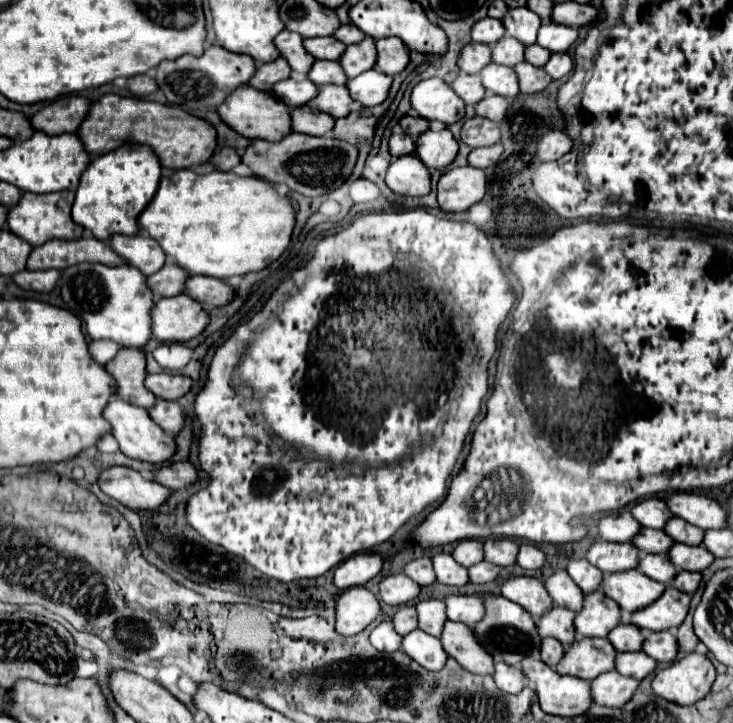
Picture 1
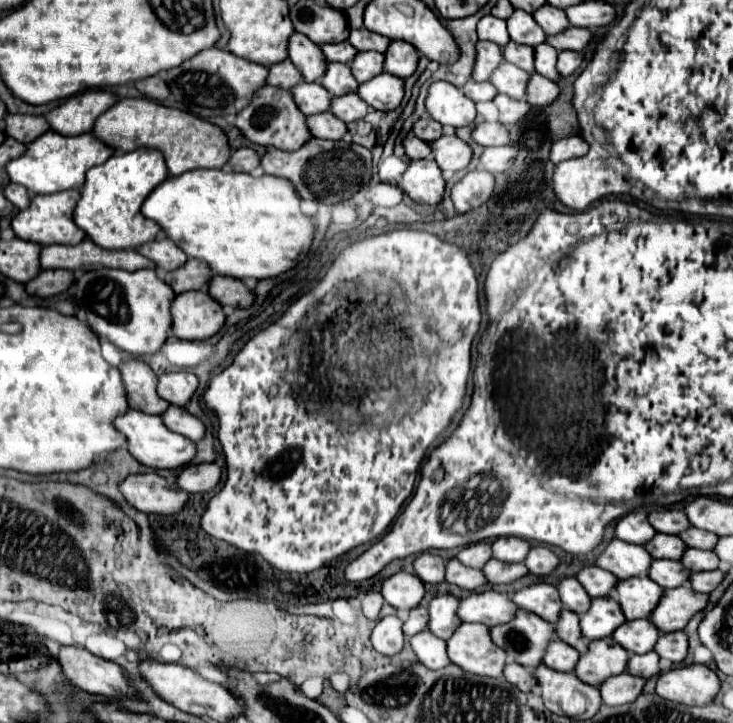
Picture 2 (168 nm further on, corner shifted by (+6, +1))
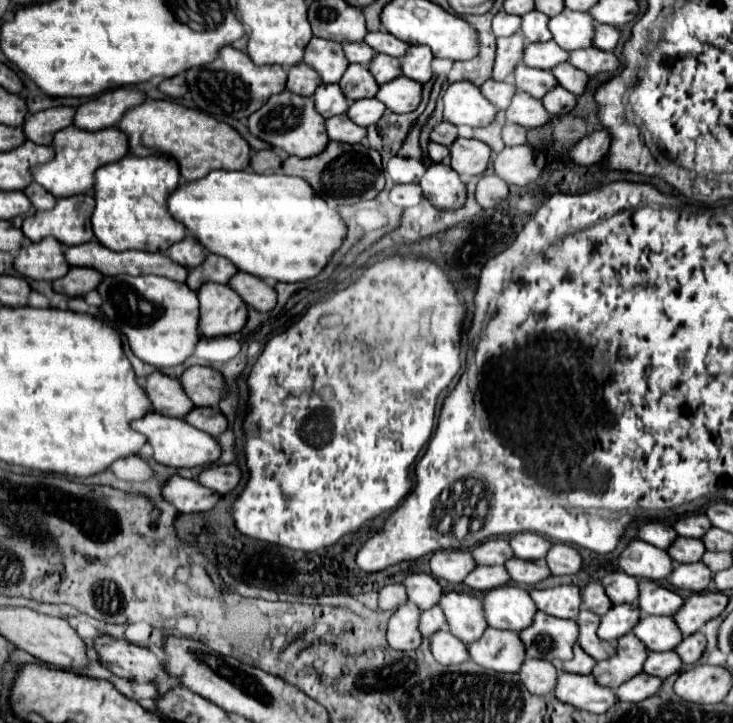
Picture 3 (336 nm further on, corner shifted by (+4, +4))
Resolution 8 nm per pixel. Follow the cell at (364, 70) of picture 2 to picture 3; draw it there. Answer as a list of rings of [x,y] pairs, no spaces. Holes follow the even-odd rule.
[[[378,54],[376,60],[372,60],[372,64],[368,68],[370,68],[370,72],[372,72],[372,76],[376,78],[378,84],[392,82],[394,78],[398,78],[402,74],[400,60],[398,58],[392,58],[388,54]]]

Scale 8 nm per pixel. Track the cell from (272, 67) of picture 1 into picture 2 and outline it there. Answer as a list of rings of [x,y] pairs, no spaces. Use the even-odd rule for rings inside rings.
[[[284,59],[272,67],[268,67],[268,77],[266,83],[272,87],[282,87],[282,89],[290,89],[294,87],[294,83],[302,81],[300,71],[292,65],[290,59]]]

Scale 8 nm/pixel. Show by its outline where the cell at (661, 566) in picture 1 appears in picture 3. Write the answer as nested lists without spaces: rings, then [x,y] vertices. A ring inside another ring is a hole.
[[[678,564],[670,574],[670,584],[690,592],[704,592],[714,586],[714,574],[706,564]]]

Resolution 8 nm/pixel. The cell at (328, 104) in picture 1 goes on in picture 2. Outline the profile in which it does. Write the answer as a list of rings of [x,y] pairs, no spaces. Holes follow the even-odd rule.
[[[346,93],[330,99],[330,111],[344,123],[352,123],[362,119],[370,111],[370,107],[356,93]]]

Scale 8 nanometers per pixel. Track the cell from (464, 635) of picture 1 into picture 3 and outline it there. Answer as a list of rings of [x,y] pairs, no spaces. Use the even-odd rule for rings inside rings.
[[[488,628],[480,640],[468,644],[470,658],[496,672],[520,672],[526,658],[524,642],[516,632]]]

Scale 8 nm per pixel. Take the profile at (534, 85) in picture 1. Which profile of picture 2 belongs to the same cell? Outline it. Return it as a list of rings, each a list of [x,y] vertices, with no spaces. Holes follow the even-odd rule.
[[[536,71],[530,73],[528,87],[526,87],[526,101],[530,105],[544,107],[544,105],[552,103],[556,97],[558,97],[558,85],[556,85],[556,81],[550,81],[550,79],[546,79],[544,75],[540,75]]]

